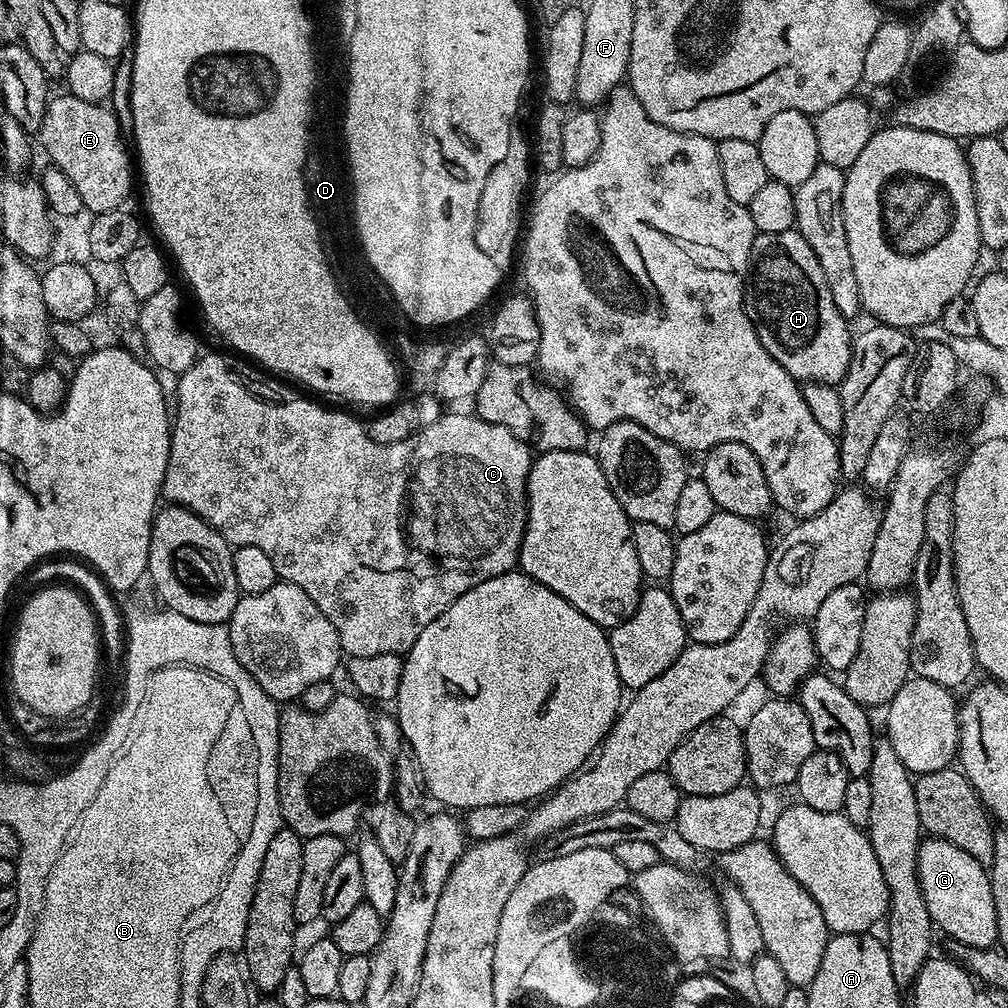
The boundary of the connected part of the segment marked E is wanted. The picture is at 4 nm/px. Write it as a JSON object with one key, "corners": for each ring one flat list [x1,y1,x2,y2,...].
{"corners":[[67,94,53,95,42,118,38,139,44,143,51,163,82,194,82,202,89,213,109,212,121,207,132,188,132,168,128,165,128,152,120,137,120,124,103,104,82,102]]}

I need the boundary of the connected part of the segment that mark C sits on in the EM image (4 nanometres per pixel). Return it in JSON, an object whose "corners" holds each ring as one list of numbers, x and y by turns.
{"corners":[[205,351,203,355,196,359,194,366,190,366,190,370,179,373,177,379,180,381,176,384,176,400,174,396,174,423,172,424,172,441,170,442,168,465,164,475,163,499,168,504,178,504,180,507,189,508,194,514,198,514,210,527,218,530,218,534,222,534,222,538,228,541,229,545,236,548,258,546,258,550,263,550,270,557,270,562,274,562,277,577,283,583,293,584,302,590,306,590,306,594,310,594,310,602,314,602,314,606,318,606,318,610,322,610,322,614,326,614,326,618,330,618,330,626,334,626,334,630,338,630,340,646,345,657,386,654,387,652,406,654,412,649,414,642,418,642,418,634,422,634,422,630,426,630,426,626,430,626,430,622,434,622,434,618,438,618,438,614,445,612,458,597,466,594,466,590,474,590,474,586,478,586,490,578,498,578,517,567,520,559,522,538,528,521,528,475,532,469,534,452,529,445,518,439,513,432,506,430,506,426,494,426,494,422,486,422,475,414,463,416,460,412,452,412,449,416,448,413,441,414,433,424,420,429,419,432,415,432,410,438,406,438,402,442,379,444,371,440,368,436,367,427,363,423,359,424,354,417,347,416,344,412,335,412,332,408,323,408,322,405,315,404,314,401,307,400,304,396,292,396,291,390,287,388,287,386,289,387,287,383,284,383,285,385,271,384,270,381,263,380,260,376,251,376,248,372,236,373,235,366,228,364,226,357,219,356,216,352,207,352]]}

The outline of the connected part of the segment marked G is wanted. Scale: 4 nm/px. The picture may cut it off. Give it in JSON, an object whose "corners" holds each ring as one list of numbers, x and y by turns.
{"corners":[[924,838,918,850,918,878,922,898,926,902,926,910,930,910,933,925,939,931,941,928,949,936,949,941,965,944,968,948,991,948,997,943,998,918,994,918,994,894,990,890,990,878,985,865,966,854,966,850,958,850,954,842]]}

